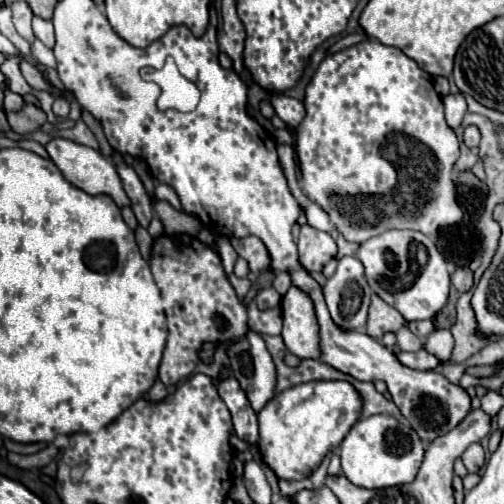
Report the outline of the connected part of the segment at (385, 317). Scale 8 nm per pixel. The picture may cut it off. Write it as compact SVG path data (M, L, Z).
M373 294L369 318L367 318L367 334L373 338L379 338L385 332L397 332L401 326L405 326L405 320L399 314L399 310L391 308L377 294Z

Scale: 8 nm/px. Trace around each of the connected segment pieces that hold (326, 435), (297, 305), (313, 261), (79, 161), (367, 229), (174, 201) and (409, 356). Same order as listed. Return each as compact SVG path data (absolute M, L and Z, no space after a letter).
M313 380L275 394L259 412L257 444L263 454L263 460L273 468L277 478L303 480L311 476L321 464L321 460L333 450L333 446L339 446L341 440L347 436L347 432L353 428L353 424L361 418L361 410L363 410L361 394L355 390L351 382L345 382L345 380Z
M291 286L287 294L281 298L281 310L283 310L281 338L287 350L299 358L317 360L321 356L319 324L309 294L297 286Z
M309 224L301 226L301 234L297 241L298 256L301 265L307 270L317 270L337 256L337 244L331 234L321 232Z
M53 138L45 144L45 150L49 154L49 158L55 162L55 166L61 170L61 174L77 188L85 190L87 194L107 194L115 200L115 204L119 208L127 206L127 194L121 186L121 180L119 180L119 174L115 170L115 166L111 164L109 158L105 158L101 152L89 148L89 146L83 146L83 144L77 144L73 140L67 140L67 138Z
M365 40L361 44L355 44L351 48L345 48L341 52L327 56L307 86L305 110L307 110L307 116L297 126L297 140L295 140L295 150L299 158L299 168L301 168L299 186L301 190L305 190L305 194L313 202L317 202L331 216L335 228L349 242L361 244L391 228L431 228L433 232L437 232L439 228L457 224L463 218L463 212L455 202L455 182L453 182L453 164L459 158L459 140L455 132L447 128L447 122L443 116L443 102L433 88L433 78L425 70L421 70L415 60L405 56L399 48L385 46L379 40Z
M159 184L159 186L155 188L155 196L159 196L159 200L167 200L175 210L183 210L183 208L181 208L181 202L179 202L179 198L177 198L177 194L175 194L175 190L173 190L171 186Z
M421 348L417 352L397 352L395 358L403 366L413 368L413 370L433 370L439 364L439 360L433 354L429 354L425 348Z

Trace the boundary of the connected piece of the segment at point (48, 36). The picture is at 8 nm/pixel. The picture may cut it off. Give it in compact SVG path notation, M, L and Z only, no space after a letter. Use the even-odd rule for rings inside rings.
M33 16L31 22L33 22L33 32L35 32L35 36L37 36L43 44L47 44L47 46L51 48L51 44L55 44L51 20L43 20L43 18L39 18L39 16Z

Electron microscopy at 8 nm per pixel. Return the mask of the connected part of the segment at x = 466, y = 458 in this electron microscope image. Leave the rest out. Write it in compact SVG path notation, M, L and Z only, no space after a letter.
M471 444L461 458L469 472L479 472L479 468L485 464L485 450L481 444Z

